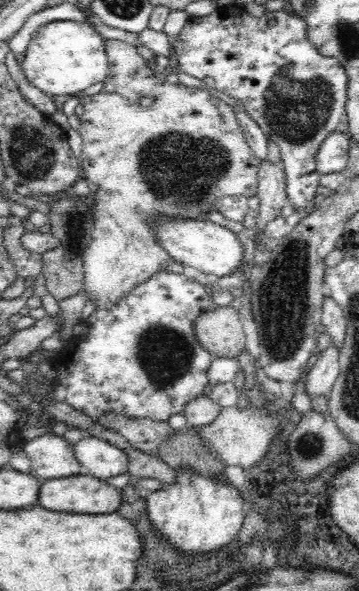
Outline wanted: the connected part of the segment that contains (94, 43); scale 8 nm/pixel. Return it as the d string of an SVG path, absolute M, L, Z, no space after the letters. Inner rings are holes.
M52 21L42 25L32 37L30 44L24 51L21 70L27 82L37 87L49 96L53 95L78 95L78 92L88 89L94 83L104 81L108 71L108 55L105 40L90 25L83 25L76 21Z

